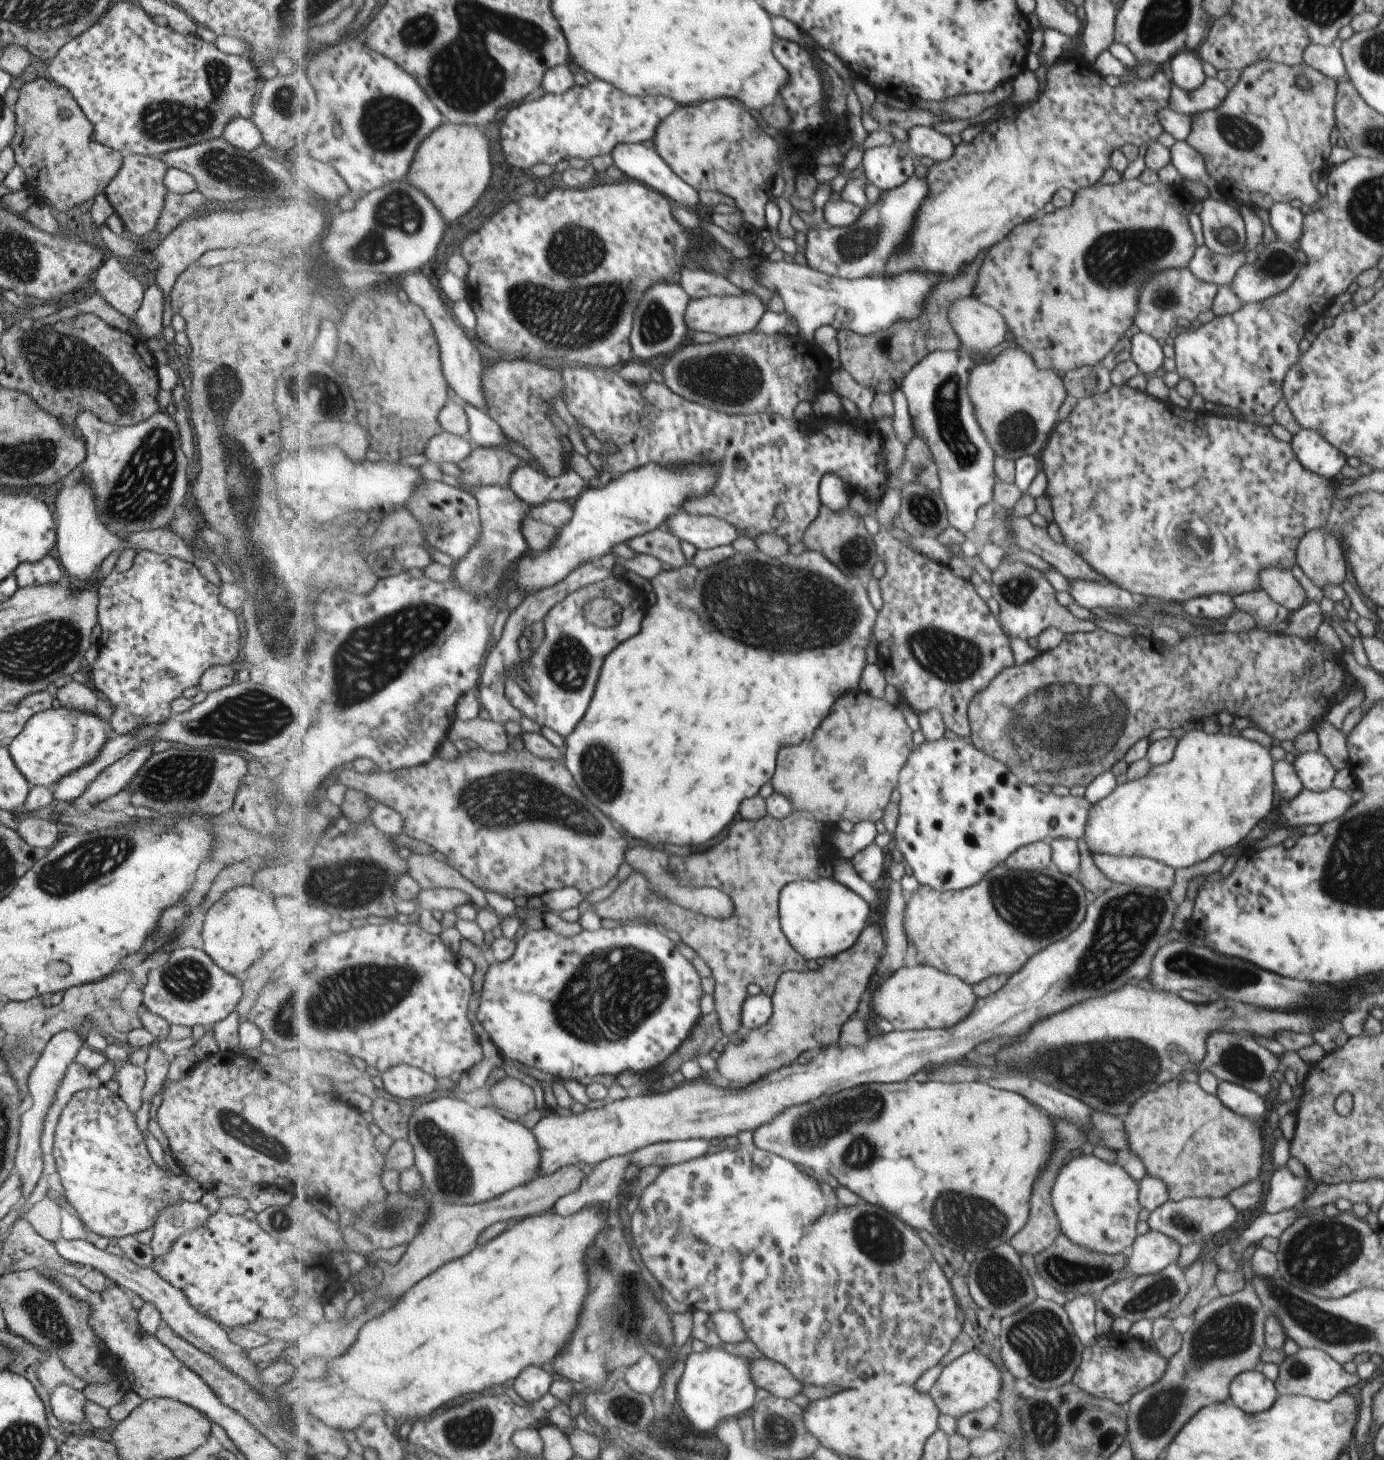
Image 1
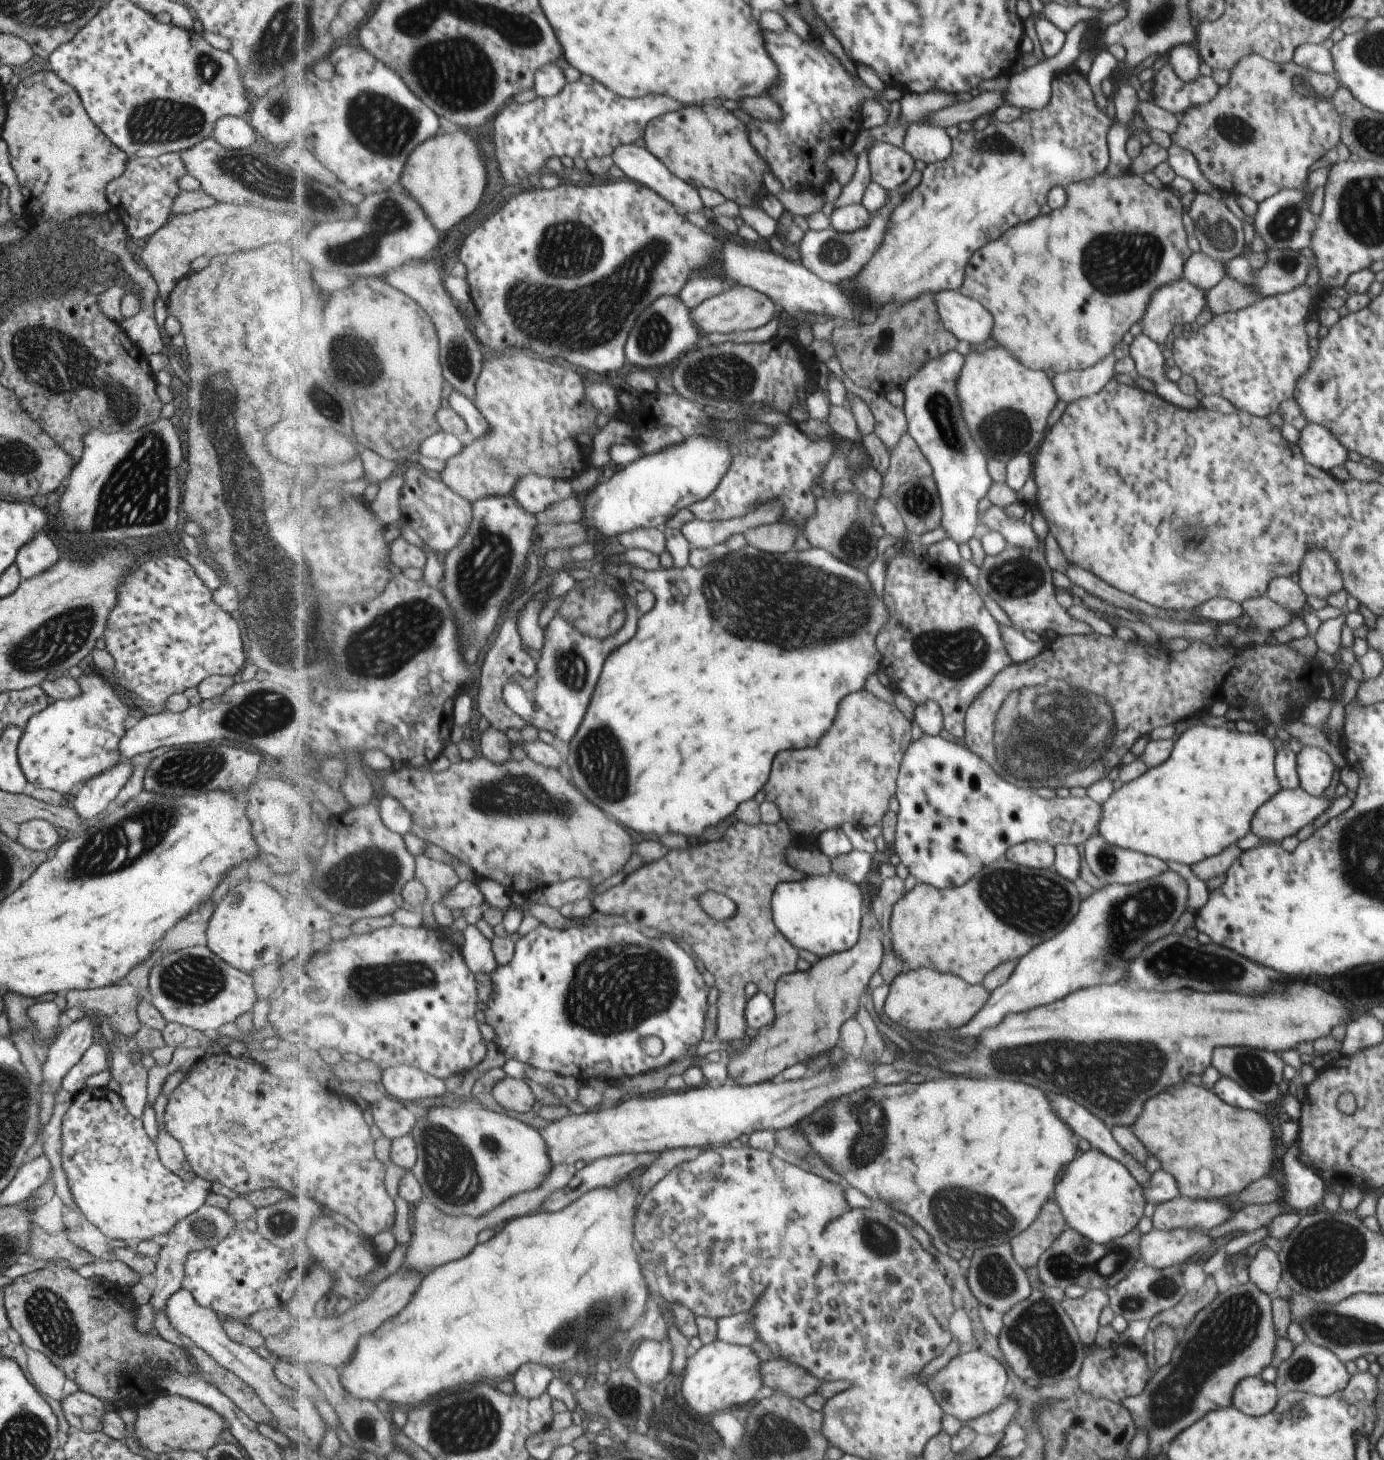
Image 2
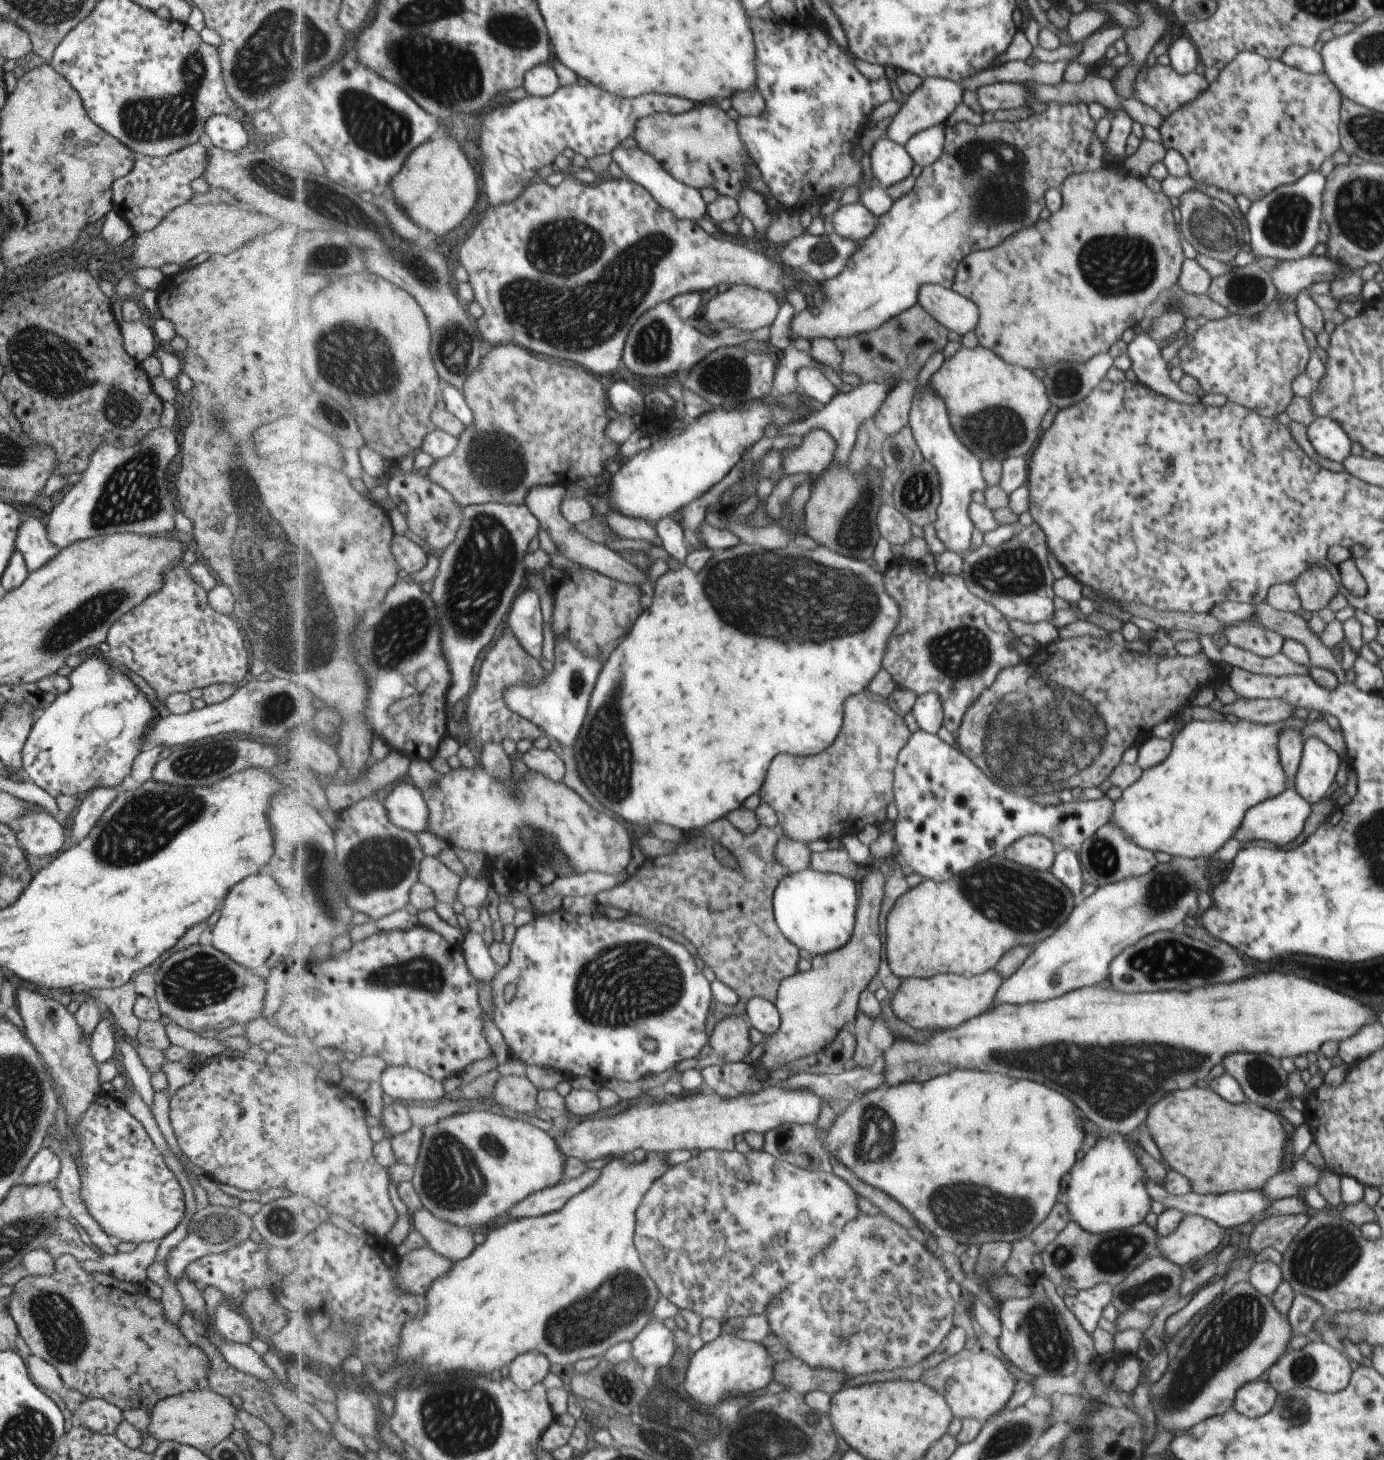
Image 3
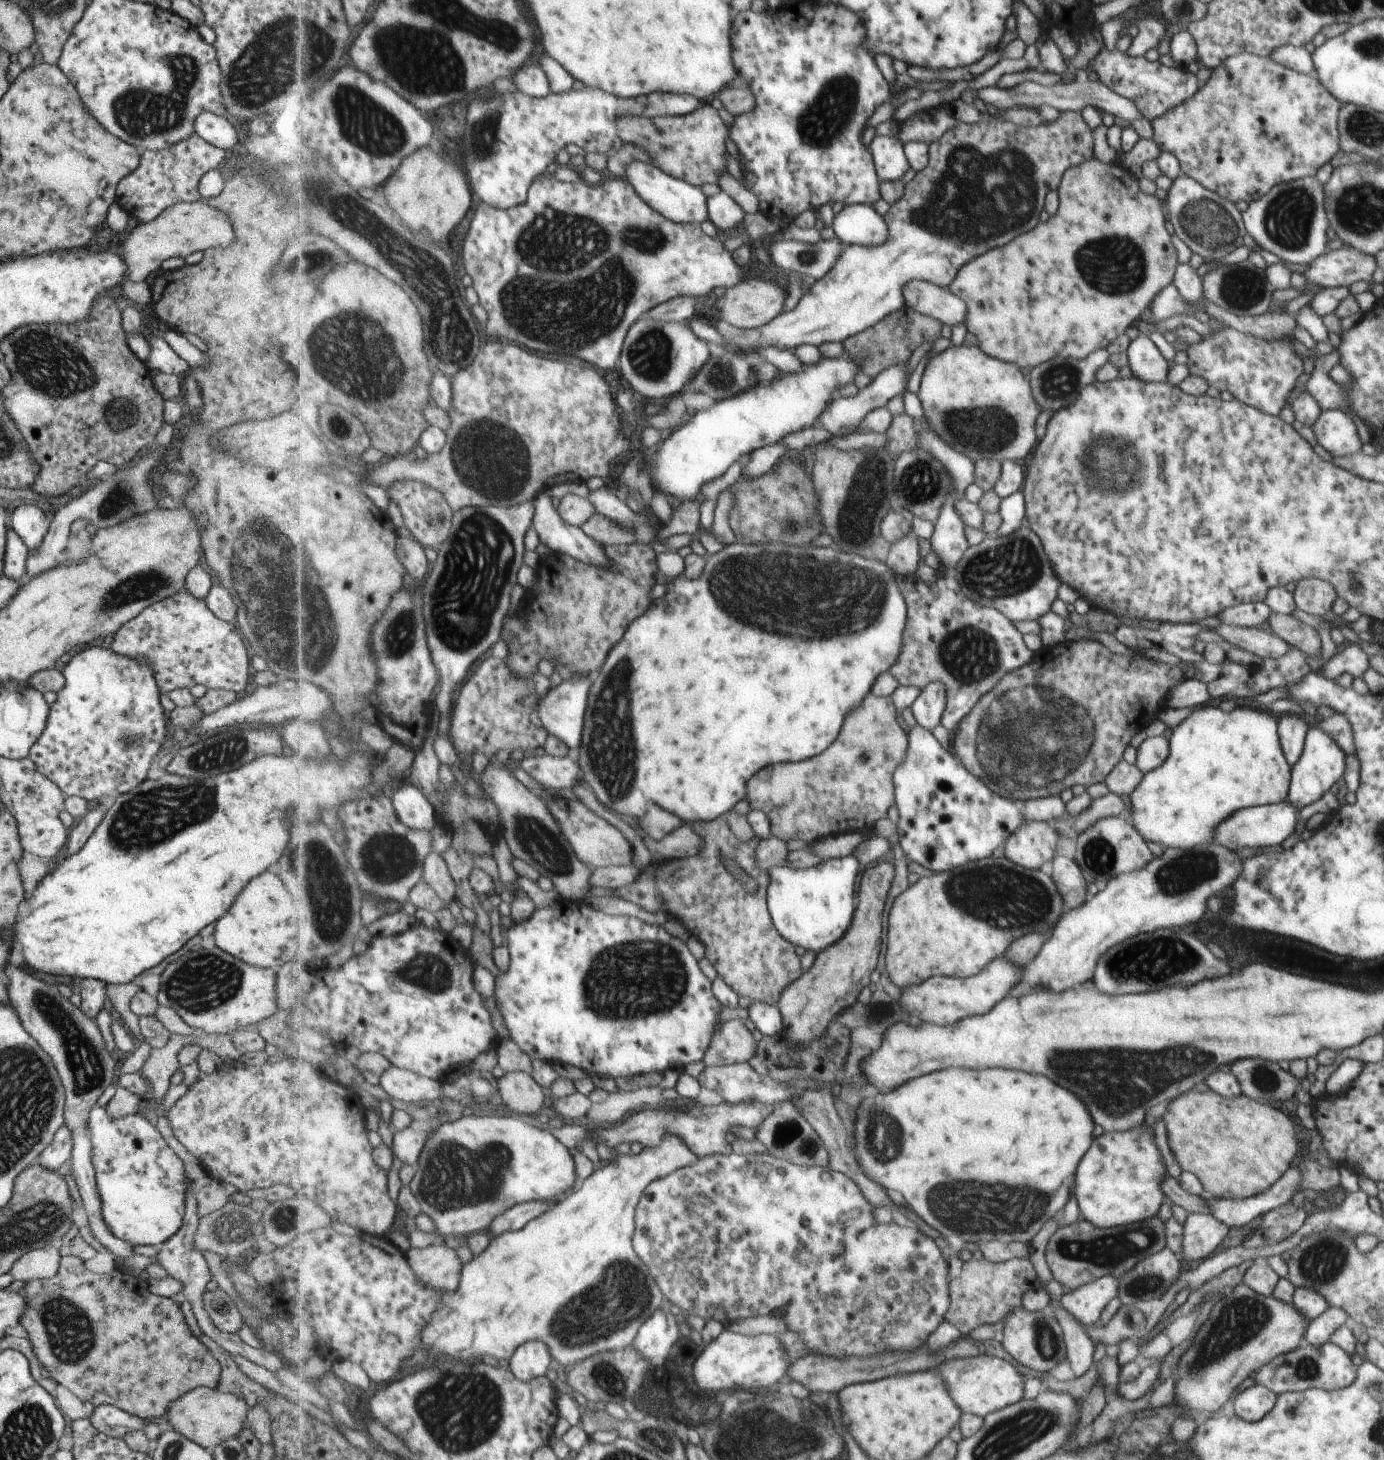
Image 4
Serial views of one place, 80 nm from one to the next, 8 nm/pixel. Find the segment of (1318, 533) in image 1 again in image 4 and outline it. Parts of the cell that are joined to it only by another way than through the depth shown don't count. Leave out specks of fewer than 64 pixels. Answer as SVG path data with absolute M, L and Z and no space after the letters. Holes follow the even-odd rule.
M1303 579L1296 582L1292 597L1296 608L1321 617L1331 611L1335 593L1334 587L1321 579Z

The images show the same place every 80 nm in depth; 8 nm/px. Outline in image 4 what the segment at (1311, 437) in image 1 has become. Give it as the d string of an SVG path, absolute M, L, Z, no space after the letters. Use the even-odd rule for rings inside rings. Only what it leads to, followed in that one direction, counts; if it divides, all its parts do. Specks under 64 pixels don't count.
M1339 410L1321 411L1311 428L1317 442L1331 456L1346 457L1361 448L1355 424Z

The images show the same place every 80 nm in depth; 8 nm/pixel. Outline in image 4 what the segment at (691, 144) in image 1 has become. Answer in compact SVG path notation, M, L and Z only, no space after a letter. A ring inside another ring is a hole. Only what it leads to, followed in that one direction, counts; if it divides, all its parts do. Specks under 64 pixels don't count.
M708 103L688 115L659 118L622 118L618 122L621 139L648 150L655 166L695 186L715 183L720 186L720 174L726 171L725 150L731 128L727 128L719 112Z

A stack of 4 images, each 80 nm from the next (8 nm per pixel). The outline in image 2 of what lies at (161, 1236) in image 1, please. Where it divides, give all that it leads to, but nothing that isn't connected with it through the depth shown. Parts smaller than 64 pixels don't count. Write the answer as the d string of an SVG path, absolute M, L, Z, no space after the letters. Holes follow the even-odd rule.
M201 1205L195 1212L177 1222L176 1226L168 1231L165 1236L159 1237L157 1242L163 1247L159 1250L155 1259L156 1268L153 1272L153 1284L149 1303L153 1312L157 1312L164 1302L182 1286L184 1275L184 1260L193 1251L210 1249L212 1244L218 1243L224 1238L236 1224L236 1220L225 1210L207 1205Z

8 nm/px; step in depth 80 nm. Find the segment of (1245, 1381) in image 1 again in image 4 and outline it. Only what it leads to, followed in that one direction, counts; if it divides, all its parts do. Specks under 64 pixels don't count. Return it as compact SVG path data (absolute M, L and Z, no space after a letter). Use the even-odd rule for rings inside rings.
M1255 1384L1234 1394L1233 1399L1233 1412L1248 1423L1265 1417L1276 1404L1274 1391Z

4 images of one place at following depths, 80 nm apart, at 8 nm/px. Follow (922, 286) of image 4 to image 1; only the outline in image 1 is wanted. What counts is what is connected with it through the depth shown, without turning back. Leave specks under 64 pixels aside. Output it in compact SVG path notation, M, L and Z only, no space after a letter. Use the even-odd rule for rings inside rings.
M966 295L955 300L947 309L947 314L948 322L962 346L979 352L991 352L1004 345L1006 322L994 307Z

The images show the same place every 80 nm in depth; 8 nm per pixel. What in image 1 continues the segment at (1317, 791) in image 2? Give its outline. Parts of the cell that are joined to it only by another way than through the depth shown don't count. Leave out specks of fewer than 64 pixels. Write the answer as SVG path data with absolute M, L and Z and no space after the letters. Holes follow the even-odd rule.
M1318 750L1304 753L1291 752L1292 767L1302 788L1320 793L1331 786L1335 769Z

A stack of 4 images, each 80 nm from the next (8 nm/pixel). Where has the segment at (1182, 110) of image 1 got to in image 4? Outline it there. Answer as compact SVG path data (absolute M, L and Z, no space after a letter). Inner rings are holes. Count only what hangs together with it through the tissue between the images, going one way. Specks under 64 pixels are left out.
M1104 45L1088 61L1085 69L1093 70L1097 75L1096 80L1109 87L1109 90L1124 99L1129 99L1140 112L1140 116L1148 121L1163 116L1166 110L1181 105L1186 98L1193 97L1197 93L1199 83L1197 76L1183 72L1183 68L1165 68L1159 61L1149 62L1143 55L1129 56L1125 51L1117 50L1117 47L1107 50Z

